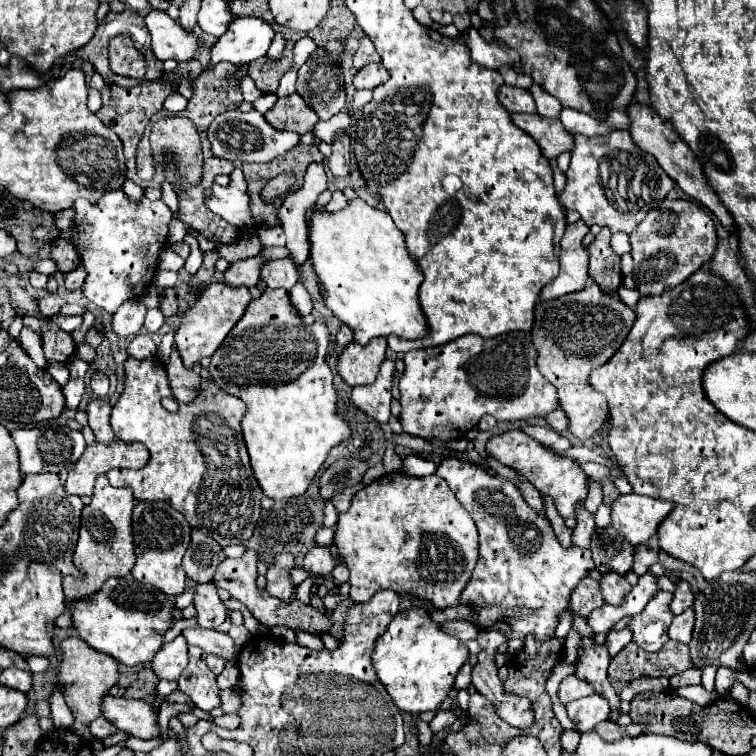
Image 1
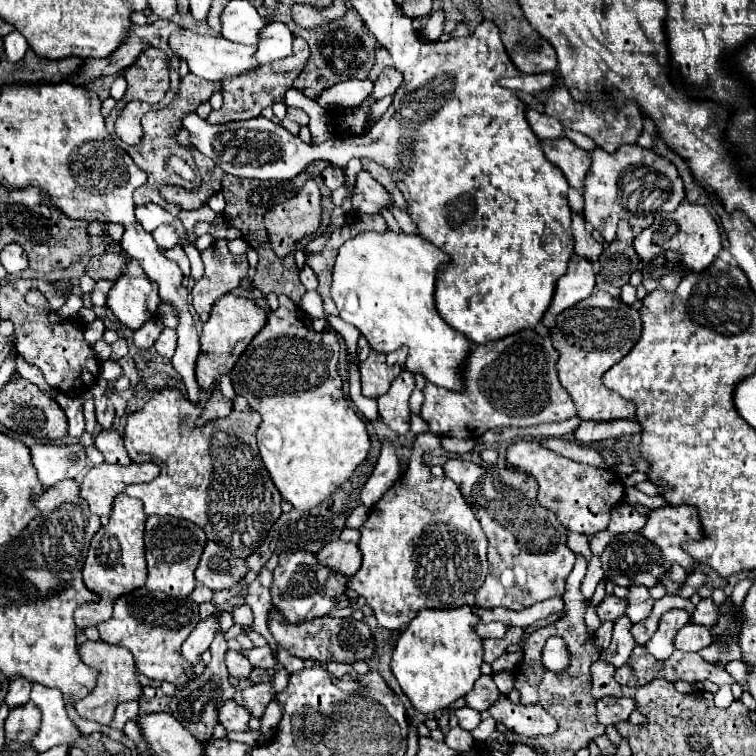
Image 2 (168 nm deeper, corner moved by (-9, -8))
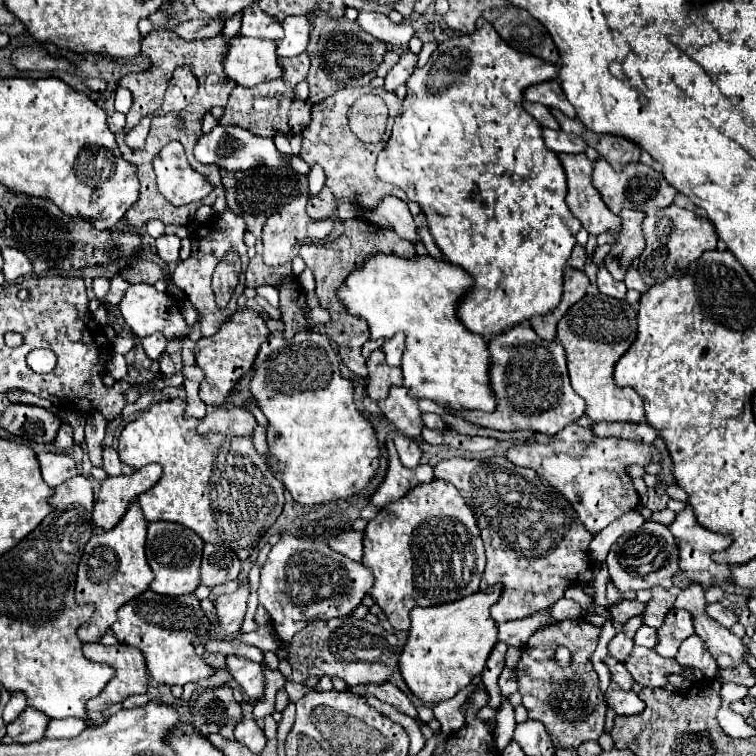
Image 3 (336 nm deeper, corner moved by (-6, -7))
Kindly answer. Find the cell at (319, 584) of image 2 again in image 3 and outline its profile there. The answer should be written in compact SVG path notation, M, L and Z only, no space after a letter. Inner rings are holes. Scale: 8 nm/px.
M282 533L280 541L272 547L266 563L262 565L258 587L258 603L268 611L274 631L282 643L276 651L278 659L288 659L292 637L310 621L350 617L372 585L372 571L362 563L346 559L346 555L332 551L322 541L298 539L290 533Z

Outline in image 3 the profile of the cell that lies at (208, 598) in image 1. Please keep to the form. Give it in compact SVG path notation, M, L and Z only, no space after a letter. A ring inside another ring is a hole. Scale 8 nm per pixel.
M228 685L206 689L188 705L188 717L200 735L218 733L224 739L234 739L234 727L242 717L240 705L232 697Z

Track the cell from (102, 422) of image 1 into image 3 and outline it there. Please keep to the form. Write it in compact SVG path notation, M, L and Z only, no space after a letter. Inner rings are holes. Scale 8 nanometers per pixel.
M106 447L104 449L104 471L108 473L108 475L132 475L134 473L134 469L132 467L128 467L128 465L122 465L122 461L120 461L120 457L118 457L118 453L116 453L116 449L112 449L112 447Z

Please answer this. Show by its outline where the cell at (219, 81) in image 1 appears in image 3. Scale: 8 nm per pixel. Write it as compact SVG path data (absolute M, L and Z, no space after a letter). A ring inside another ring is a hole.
M302 53L298 57L286 59L286 75L282 79L262 83L254 89L246 89L238 85L228 99L228 105L224 109L224 117L220 119L220 123L246 127L248 131L254 131L254 135L262 135L262 137L274 137L276 133L288 135L290 133L288 109L290 109L290 103L294 101L294 87L306 79L308 69L310 69L310 57Z

